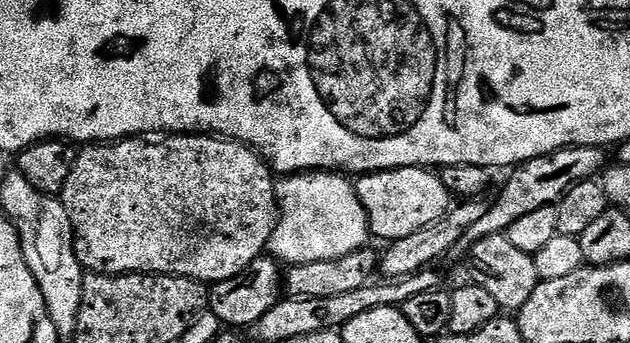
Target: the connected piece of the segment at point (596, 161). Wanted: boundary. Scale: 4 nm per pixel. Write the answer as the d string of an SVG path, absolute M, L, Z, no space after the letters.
M567 146L520 163L509 173L512 175L505 180L500 195L490 202L486 216L482 216L478 224L470 224L470 228L462 236L459 249L467 252L478 240L507 232L510 224L516 223L521 216L535 212L538 208L555 206L574 184L595 179L605 169L604 154L606 150L602 146Z

